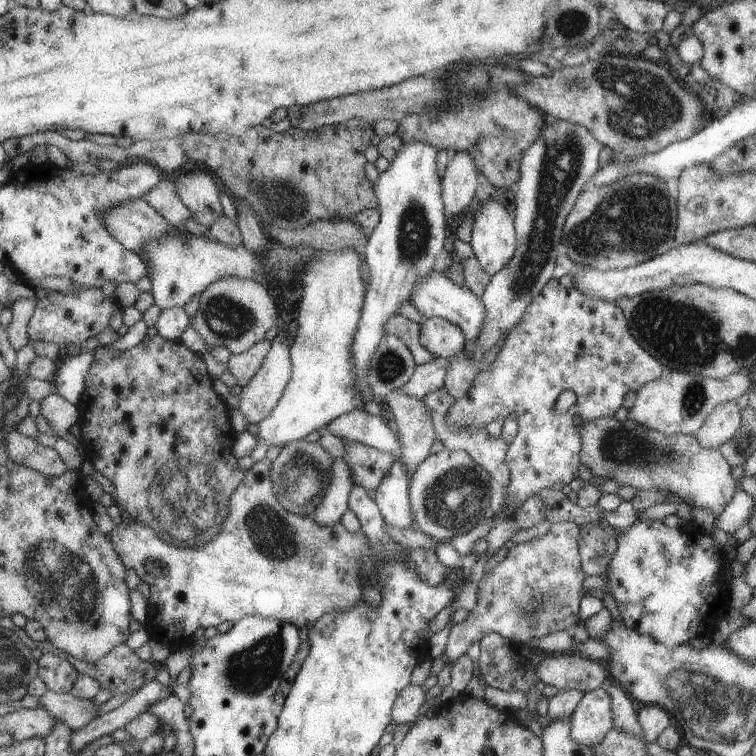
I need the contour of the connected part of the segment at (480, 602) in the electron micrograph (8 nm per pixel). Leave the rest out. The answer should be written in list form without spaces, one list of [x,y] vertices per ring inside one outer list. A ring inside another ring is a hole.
[[[570,521],[553,523],[545,535],[540,538],[535,537],[526,543],[516,544],[509,550],[504,560],[497,563],[494,568],[488,569],[477,590],[476,608],[469,612],[464,622],[452,626],[445,649],[449,662],[454,662],[466,654],[473,642],[484,639],[487,634],[496,633],[513,644],[526,645],[530,638],[540,638],[557,630],[572,631],[580,621],[579,604],[582,599],[580,590],[583,591],[584,572],[580,567],[581,556],[578,544],[580,531],[581,527]]]

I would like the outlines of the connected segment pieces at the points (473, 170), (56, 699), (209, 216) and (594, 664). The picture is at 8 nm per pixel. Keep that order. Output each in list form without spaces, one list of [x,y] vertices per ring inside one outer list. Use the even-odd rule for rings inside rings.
[[[468,151],[456,152],[454,158],[446,166],[443,181],[443,200],[448,216],[456,216],[468,211],[474,200],[478,186],[479,168],[474,157]]]
[[[48,689],[43,697],[38,698],[50,716],[62,721],[72,732],[82,728],[95,717],[99,706],[88,699],[79,699],[70,693],[57,693]]]
[[[193,171],[177,178],[177,193],[186,208],[193,214],[192,220],[210,227],[223,214],[220,190],[214,178],[205,171]]]
[[[579,652],[542,657],[537,666],[537,676],[544,684],[556,686],[559,691],[581,693],[600,687],[606,678],[610,678],[603,660]]]

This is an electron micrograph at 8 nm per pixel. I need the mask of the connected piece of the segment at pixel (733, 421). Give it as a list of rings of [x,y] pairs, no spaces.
[[[736,401],[720,404],[694,435],[706,448],[719,448],[734,436],[742,423],[742,410]]]

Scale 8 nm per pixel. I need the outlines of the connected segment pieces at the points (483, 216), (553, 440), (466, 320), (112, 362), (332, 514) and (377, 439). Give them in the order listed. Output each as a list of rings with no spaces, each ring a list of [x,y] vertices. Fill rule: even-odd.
[[[496,199],[484,201],[473,217],[470,244],[478,262],[492,276],[517,250],[515,220]]]
[[[552,278],[530,304],[521,322],[511,329],[494,362],[478,373],[473,386],[464,395],[453,400],[448,422],[454,431],[469,429],[473,433],[486,429],[495,418],[506,419],[510,414],[517,416],[519,430],[508,455],[512,482],[507,488],[505,509],[514,514],[529,496],[556,482],[570,484],[581,475],[583,440],[576,420],[584,425],[601,417],[618,416],[634,392],[640,392],[646,383],[660,378],[662,374],[664,366],[661,361],[633,336],[625,313],[615,301],[586,296],[577,288],[565,288],[559,280]],[[564,390],[575,392],[577,401],[566,412],[559,413],[554,405]]]
[[[442,270],[430,272],[427,277],[422,277],[421,281],[417,282],[410,301],[427,319],[442,317],[457,324],[462,332],[465,332],[467,341],[477,339],[477,336],[481,335],[485,318],[484,301],[471,288],[455,283]]]
[[[155,335],[153,338],[146,338],[134,348],[121,350],[109,349],[100,346],[95,352],[94,360],[88,370],[81,400],[80,419],[82,433],[86,436],[83,440],[84,458],[90,461],[94,469],[105,477],[108,477],[115,486],[112,496],[115,503],[135,518],[136,522],[152,527],[154,532],[166,543],[178,547],[201,547],[210,542],[213,537],[221,531],[226,518],[230,516],[230,496],[239,487],[238,484],[245,477],[245,470],[238,470],[238,458],[232,454],[232,426],[228,420],[228,408],[226,404],[216,396],[212,390],[212,378],[208,376],[208,370],[202,358],[194,351],[183,344],[180,340],[166,339],[163,336]]]
[[[334,458],[331,471],[330,484],[312,516],[317,523],[330,526],[340,521],[349,508],[349,495],[354,486],[353,471],[344,458]]]
[[[354,410],[347,412],[338,419],[326,424],[328,432],[340,437],[342,440],[356,441],[365,445],[374,447],[382,452],[394,455],[396,460],[401,456],[402,440],[400,436],[394,434],[388,424],[384,423],[384,419],[380,415],[370,414],[365,410]]]

